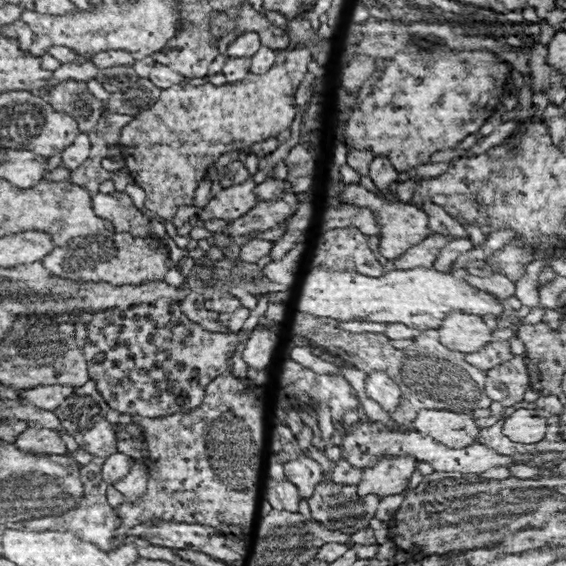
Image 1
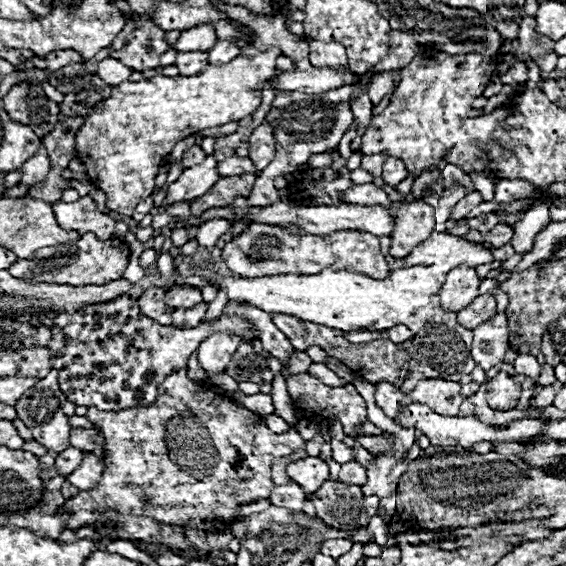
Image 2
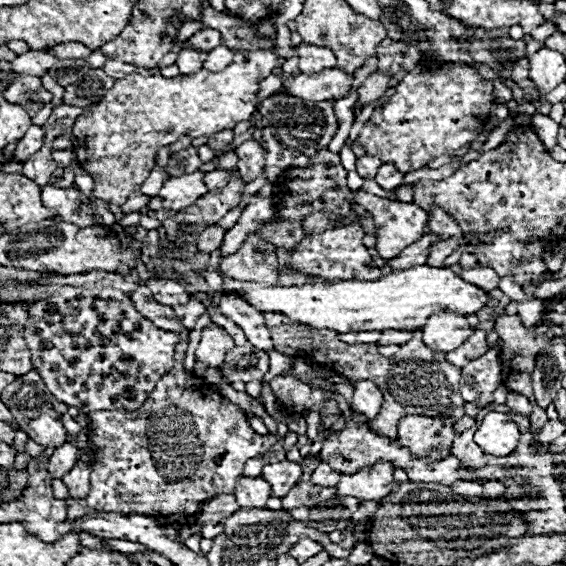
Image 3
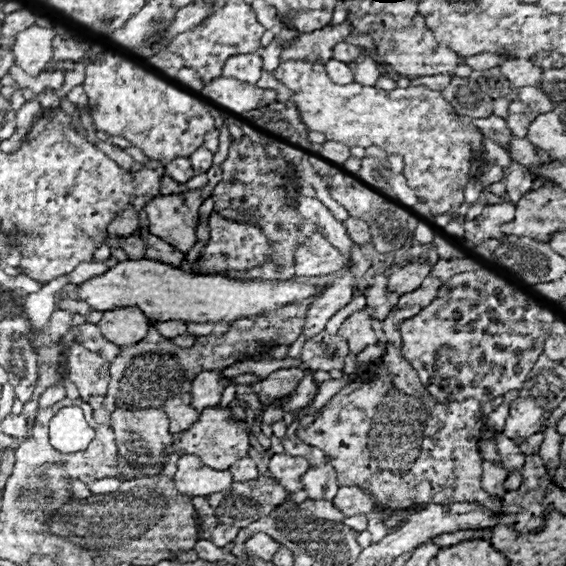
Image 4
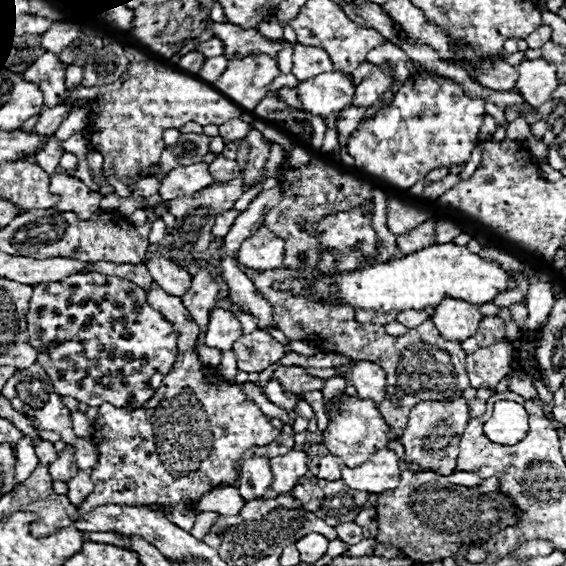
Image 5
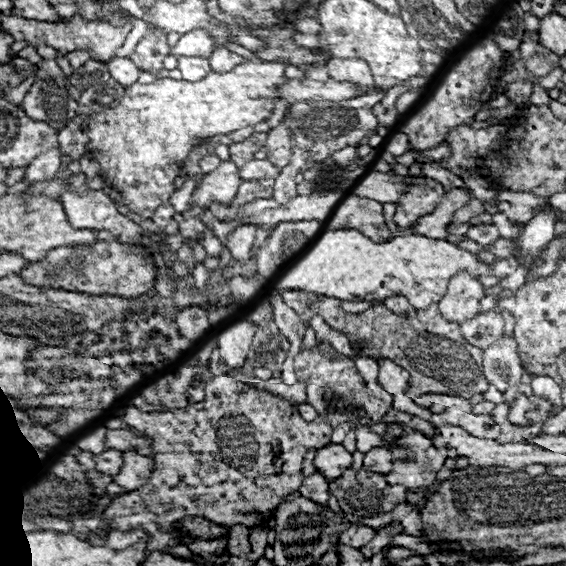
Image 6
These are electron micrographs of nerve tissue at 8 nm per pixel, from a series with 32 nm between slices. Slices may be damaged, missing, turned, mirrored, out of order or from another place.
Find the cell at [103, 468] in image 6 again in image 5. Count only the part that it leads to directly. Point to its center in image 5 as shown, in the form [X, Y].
[64, 468]

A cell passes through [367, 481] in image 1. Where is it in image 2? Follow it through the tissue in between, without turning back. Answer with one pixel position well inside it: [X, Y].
[387, 477]

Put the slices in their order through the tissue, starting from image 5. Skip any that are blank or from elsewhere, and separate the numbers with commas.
5, 4, 3, 1, 2, 6

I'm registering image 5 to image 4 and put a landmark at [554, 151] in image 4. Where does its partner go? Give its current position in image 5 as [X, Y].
[15, 122]

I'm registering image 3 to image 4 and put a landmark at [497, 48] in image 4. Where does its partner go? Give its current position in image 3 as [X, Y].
[62, 39]

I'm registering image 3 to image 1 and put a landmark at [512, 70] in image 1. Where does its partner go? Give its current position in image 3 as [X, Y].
[499, 84]

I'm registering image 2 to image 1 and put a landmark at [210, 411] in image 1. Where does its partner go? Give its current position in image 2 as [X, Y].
[167, 408]

